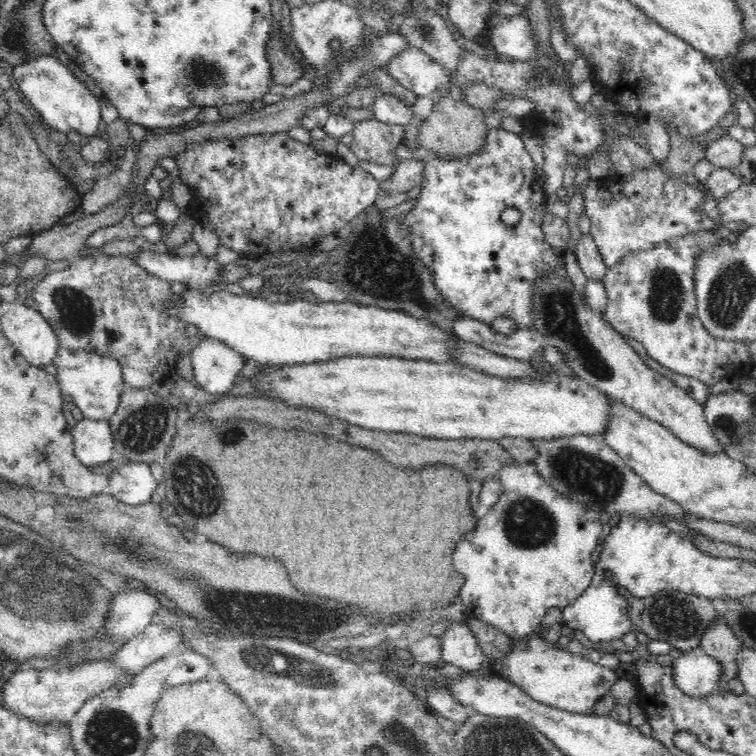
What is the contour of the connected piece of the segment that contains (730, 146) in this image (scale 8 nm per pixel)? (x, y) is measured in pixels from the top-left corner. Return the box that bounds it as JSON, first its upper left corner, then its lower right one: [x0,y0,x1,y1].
[705,136,746,170]

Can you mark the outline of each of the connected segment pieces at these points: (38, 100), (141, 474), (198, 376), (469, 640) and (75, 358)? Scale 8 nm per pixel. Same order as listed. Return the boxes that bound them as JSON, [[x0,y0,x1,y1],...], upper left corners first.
[[13,56,101,137],[109,462,160,506],[191,338,246,394],[440,624,487,671],[54,347,124,420]]

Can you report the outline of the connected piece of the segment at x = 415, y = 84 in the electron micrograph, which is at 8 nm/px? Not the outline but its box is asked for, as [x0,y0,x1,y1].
[386,47,450,97]

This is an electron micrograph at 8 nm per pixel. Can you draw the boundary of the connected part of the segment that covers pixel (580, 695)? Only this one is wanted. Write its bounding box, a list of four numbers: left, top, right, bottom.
[492,634,618,714]

